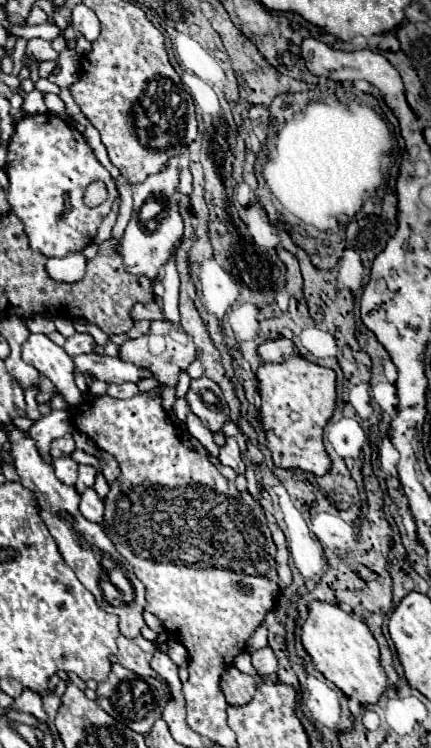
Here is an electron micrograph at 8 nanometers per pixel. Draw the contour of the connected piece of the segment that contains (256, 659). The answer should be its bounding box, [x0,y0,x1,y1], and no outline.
[252,647,278,677]

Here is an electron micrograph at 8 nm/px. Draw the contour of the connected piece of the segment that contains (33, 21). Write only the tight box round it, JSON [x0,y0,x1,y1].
[22,6,47,26]

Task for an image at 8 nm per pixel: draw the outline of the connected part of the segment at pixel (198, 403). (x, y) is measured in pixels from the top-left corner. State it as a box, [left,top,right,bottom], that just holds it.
[186,379,228,433]

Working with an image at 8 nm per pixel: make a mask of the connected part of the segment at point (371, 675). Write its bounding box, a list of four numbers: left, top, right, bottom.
[300,599,386,705]

